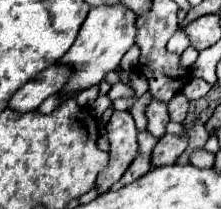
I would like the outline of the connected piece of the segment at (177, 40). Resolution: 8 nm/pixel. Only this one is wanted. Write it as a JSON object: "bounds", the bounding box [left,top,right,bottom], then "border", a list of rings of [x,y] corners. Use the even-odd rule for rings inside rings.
{"bounds":[166,30,190,54],"border":[[[178,30],[178,32],[168,40],[168,44],[166,44],[168,52],[176,52],[176,54],[182,54],[188,46],[190,46],[190,42],[188,42],[188,36],[184,34],[184,30]]]}

